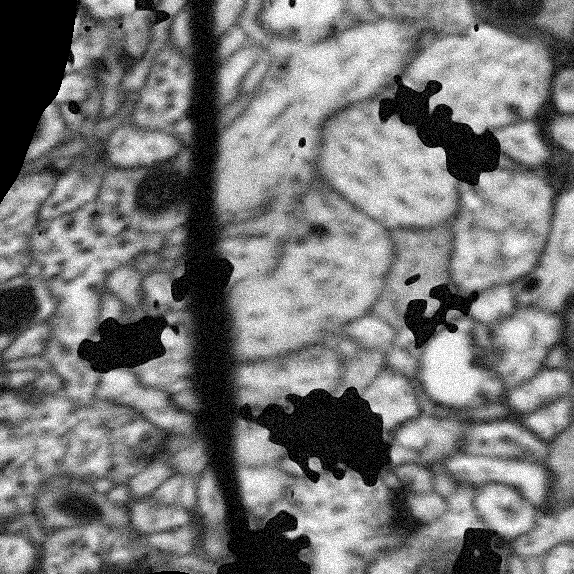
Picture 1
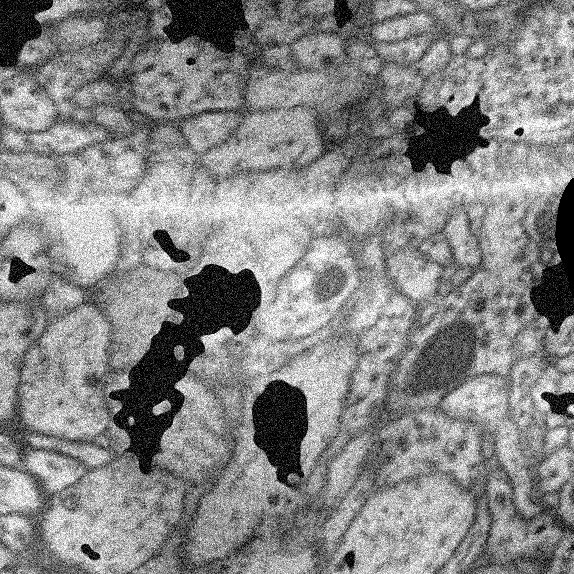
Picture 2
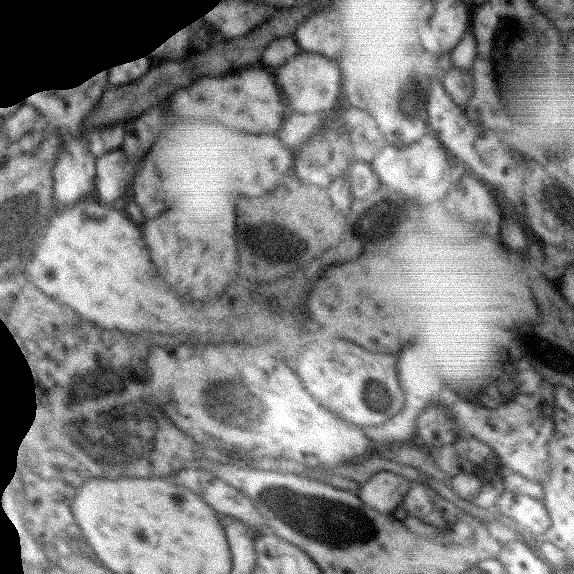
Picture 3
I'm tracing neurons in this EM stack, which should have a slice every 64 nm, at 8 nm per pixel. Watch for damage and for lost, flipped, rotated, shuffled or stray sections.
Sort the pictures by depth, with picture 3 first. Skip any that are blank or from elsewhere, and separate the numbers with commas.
3, 2, 1

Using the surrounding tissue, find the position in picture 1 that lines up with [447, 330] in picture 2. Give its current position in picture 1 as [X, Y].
[161, 214]

